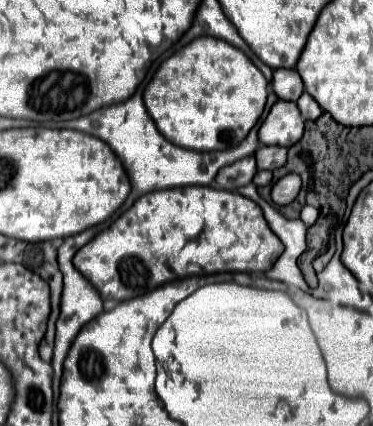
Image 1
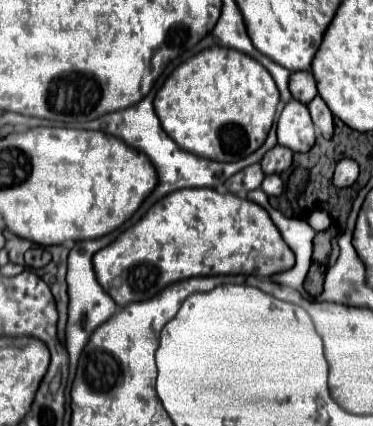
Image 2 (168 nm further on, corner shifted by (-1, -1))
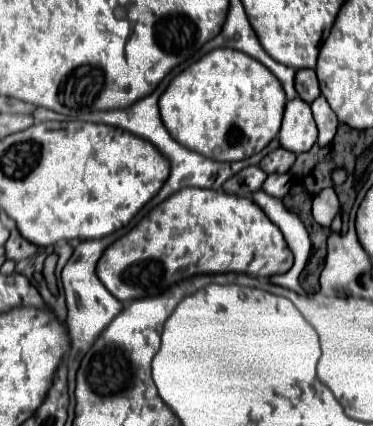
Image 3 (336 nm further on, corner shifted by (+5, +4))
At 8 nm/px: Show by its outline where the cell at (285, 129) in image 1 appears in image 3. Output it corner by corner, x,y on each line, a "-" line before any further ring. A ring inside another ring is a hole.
299,97
293,101
287,101
283,123
279,129
281,147
293,153
303,153
303,151
309,151
315,141
317,141
317,127
315,127
309,103
301,101

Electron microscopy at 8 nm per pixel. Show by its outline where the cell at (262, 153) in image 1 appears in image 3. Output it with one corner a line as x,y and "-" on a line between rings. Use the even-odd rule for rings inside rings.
277,147
275,151
271,151
269,155
263,157
263,161
261,161
259,167
261,167
265,173
287,173
289,167
293,165
295,157
297,157
297,155
295,155
293,151
287,151
287,149
283,149
283,147

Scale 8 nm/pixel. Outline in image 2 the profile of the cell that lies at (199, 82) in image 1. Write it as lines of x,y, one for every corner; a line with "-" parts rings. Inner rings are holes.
213,46
177,66
155,96
155,112
163,130
187,152
237,162
253,154
267,138
279,104
279,90
271,74
251,56

